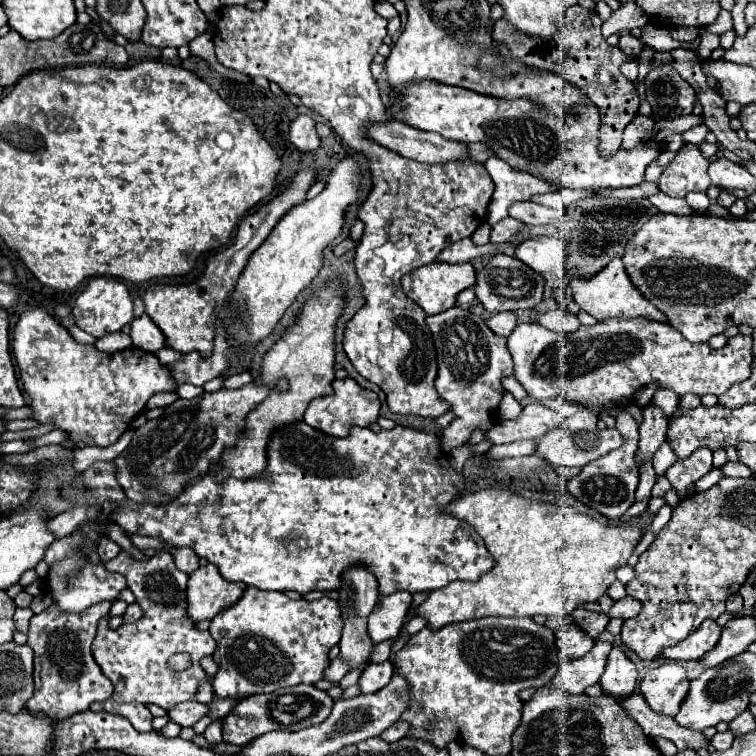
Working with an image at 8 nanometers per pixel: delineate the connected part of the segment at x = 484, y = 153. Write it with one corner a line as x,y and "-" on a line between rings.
468,144
468,148
470,148
472,158
480,164
484,164
492,156
492,152
488,152
488,148
484,148
484,144

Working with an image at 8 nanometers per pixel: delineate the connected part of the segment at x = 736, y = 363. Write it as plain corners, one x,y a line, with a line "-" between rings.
612,318
594,326
582,326
568,336
558,336
540,324
518,324
508,336
508,352
514,362
514,378
530,398
564,396
596,412
626,408
634,392
650,382
660,382
660,388
674,390
680,396
686,392
720,396
752,372
752,336
738,334
724,348
712,350
706,342
692,344
684,340
670,324
646,318

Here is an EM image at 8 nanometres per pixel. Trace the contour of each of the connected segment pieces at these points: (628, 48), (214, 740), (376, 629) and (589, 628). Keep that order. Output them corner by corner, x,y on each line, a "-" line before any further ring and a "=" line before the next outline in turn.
624,34
624,36
620,38
618,46
620,46
620,50
622,50
624,54
628,54
628,56
638,56
638,54
644,50
644,44
642,44
642,40
634,38
632,34
=
222,719
214,721
205,730
203,736
210,744
217,744
223,741
222,737
=
394,592
376,602
372,614
368,616
368,636
374,644
394,640
400,634
410,602
412,594
408,592
=
576,608
572,612
572,620
588,636
592,636
592,640
598,640
598,634
604,632
604,628
606,628
606,624
608,624
610,618
606,614
598,614
598,612
588,612
584,608

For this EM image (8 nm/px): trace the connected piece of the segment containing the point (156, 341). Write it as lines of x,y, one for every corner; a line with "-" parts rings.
142,314
140,318
134,318
130,328
132,328
130,338
132,338
136,348
144,348
146,352
156,352
156,350
166,346
160,328
152,322
152,318
148,314

